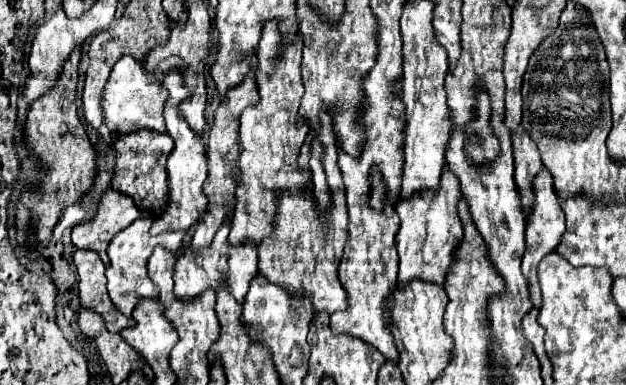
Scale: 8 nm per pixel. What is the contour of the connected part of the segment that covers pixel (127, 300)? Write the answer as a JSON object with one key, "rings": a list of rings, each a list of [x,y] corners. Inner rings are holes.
{"rings":[[[138,219],[134,221],[130,227],[126,227],[124,231],[120,231],[112,241],[110,241],[110,247],[108,247],[108,257],[112,261],[112,265],[106,269],[106,277],[108,277],[108,295],[112,299],[112,303],[126,315],[130,317],[132,315],[132,309],[134,309],[134,303],[138,301],[138,297],[152,297],[156,299],[158,297],[158,289],[156,285],[150,281],[148,273],[146,273],[146,263],[152,255],[152,251],[156,247],[164,247],[166,251],[180,251],[182,245],[184,245],[184,235],[182,231],[176,231],[176,233],[166,233],[166,235],[156,235],[152,237],[148,231],[146,231],[146,221],[152,221],[152,219]]]}

